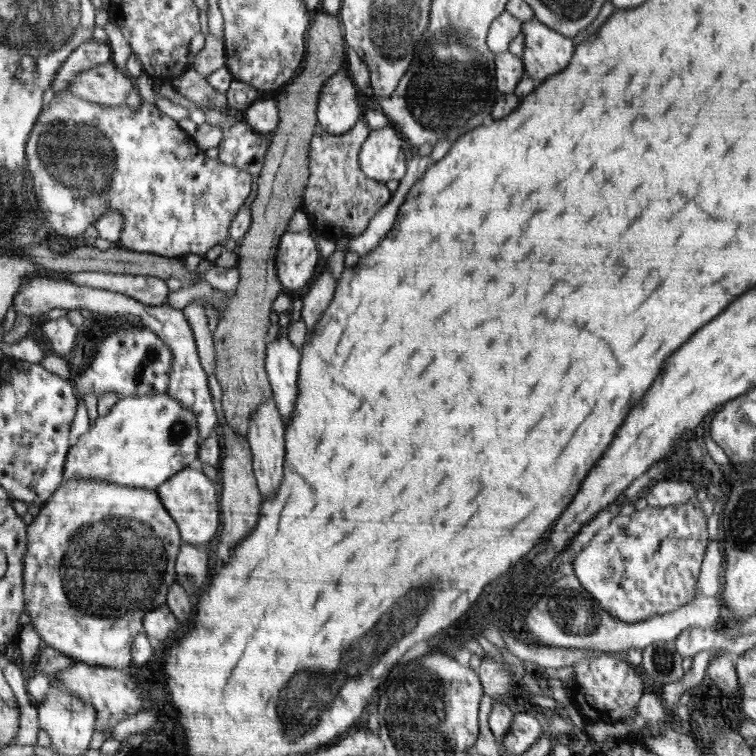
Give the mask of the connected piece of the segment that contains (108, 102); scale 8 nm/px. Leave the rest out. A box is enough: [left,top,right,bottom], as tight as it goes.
[68,61,133,106]

